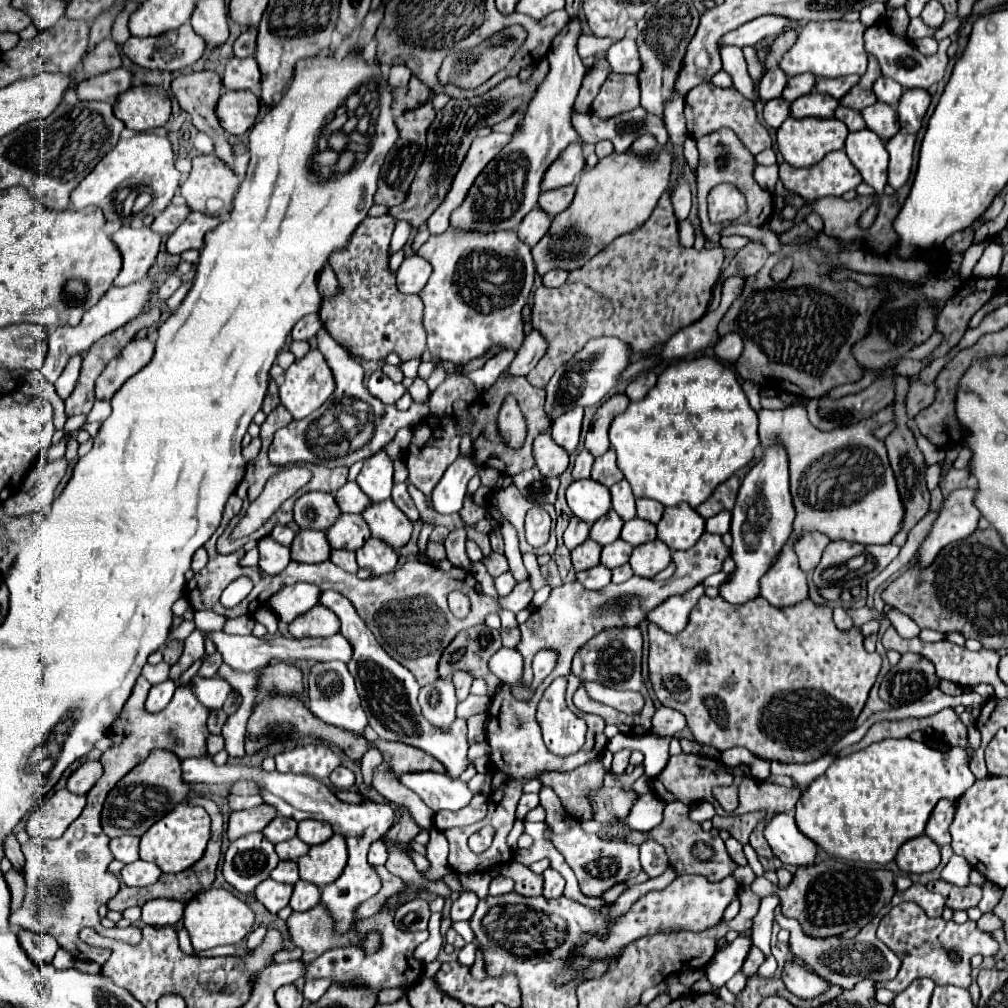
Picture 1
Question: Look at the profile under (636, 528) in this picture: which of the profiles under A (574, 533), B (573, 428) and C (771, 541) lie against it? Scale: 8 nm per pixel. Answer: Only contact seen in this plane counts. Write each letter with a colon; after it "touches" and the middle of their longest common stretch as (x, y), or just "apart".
A: apart
B: apart
C: apart

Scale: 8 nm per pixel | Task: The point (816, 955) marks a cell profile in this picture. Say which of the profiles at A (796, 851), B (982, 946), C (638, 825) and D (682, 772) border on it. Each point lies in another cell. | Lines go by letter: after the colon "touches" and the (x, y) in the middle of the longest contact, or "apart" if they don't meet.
A: apart
B: touches (893, 952)
C: apart
D: apart

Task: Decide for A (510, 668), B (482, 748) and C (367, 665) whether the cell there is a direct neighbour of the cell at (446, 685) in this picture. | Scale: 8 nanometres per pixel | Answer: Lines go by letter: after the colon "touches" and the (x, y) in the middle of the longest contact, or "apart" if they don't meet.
A: apart
B: apart
C: touches (427, 719)

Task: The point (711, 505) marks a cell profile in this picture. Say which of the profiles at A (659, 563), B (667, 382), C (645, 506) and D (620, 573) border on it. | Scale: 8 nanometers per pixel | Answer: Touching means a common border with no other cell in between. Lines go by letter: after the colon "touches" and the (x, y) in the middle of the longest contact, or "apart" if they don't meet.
A: apart
B: touches (716, 488)
C: apart
D: apart

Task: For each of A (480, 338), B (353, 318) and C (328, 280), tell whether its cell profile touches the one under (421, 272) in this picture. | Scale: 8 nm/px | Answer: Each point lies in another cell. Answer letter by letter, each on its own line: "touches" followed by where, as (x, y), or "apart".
A: touches (431, 271)
B: touches (400, 290)
C: apart

